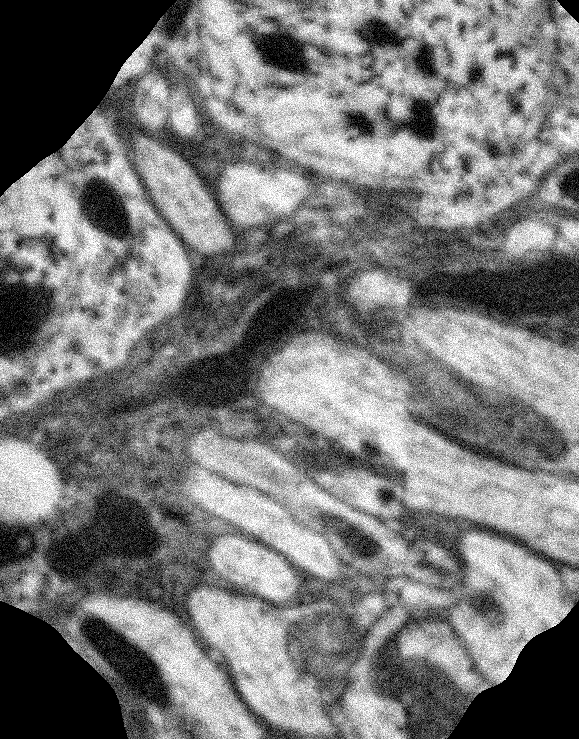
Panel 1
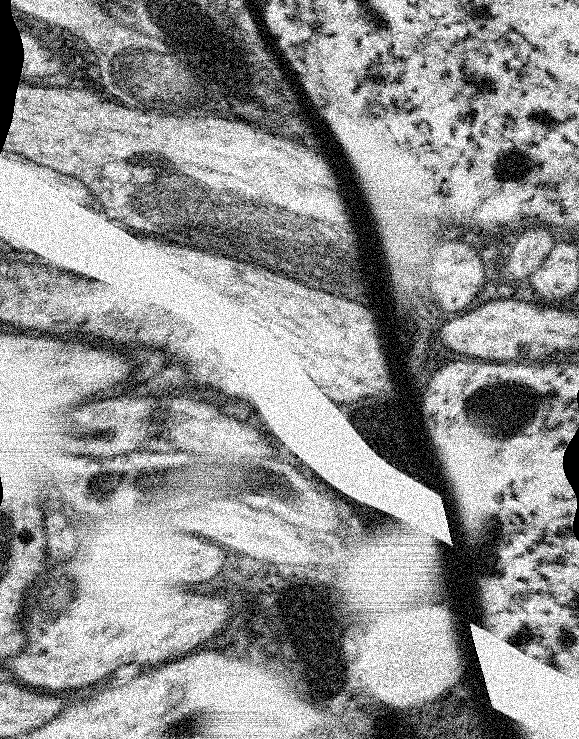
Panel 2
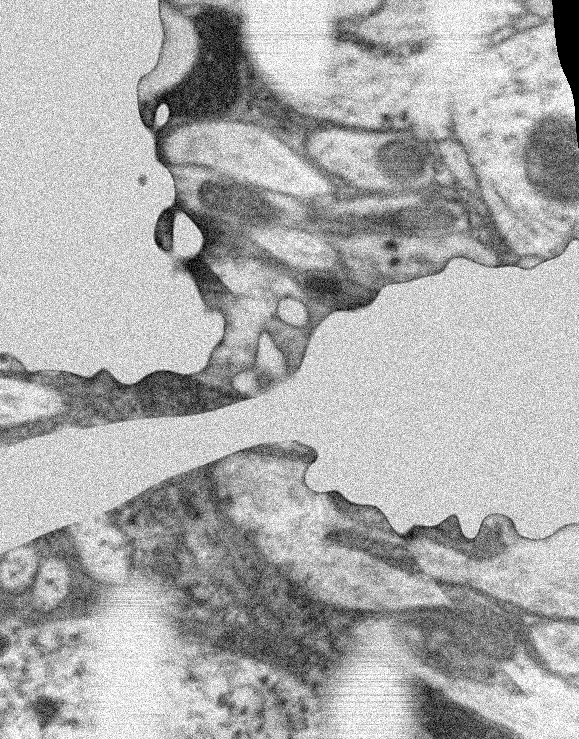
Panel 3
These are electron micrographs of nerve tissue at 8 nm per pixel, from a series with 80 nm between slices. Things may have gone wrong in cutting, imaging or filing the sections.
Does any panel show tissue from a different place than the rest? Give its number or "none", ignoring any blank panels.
none

